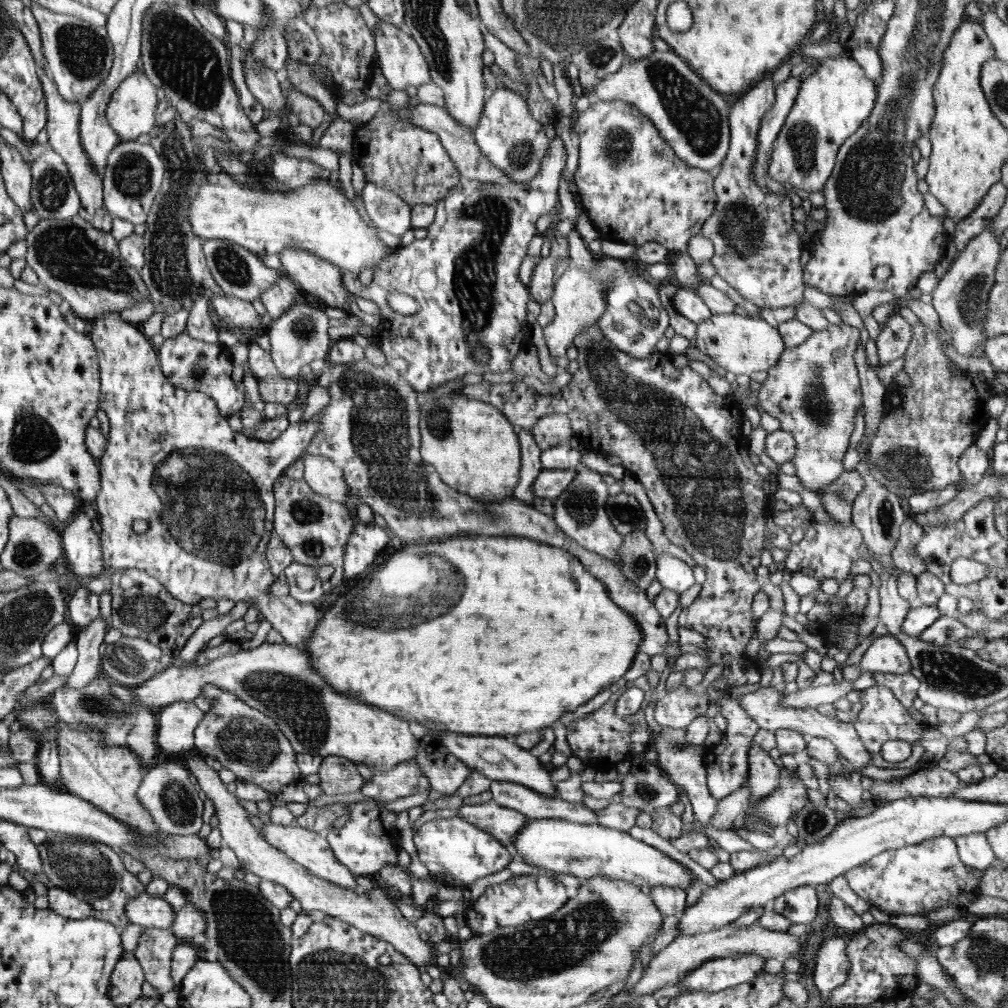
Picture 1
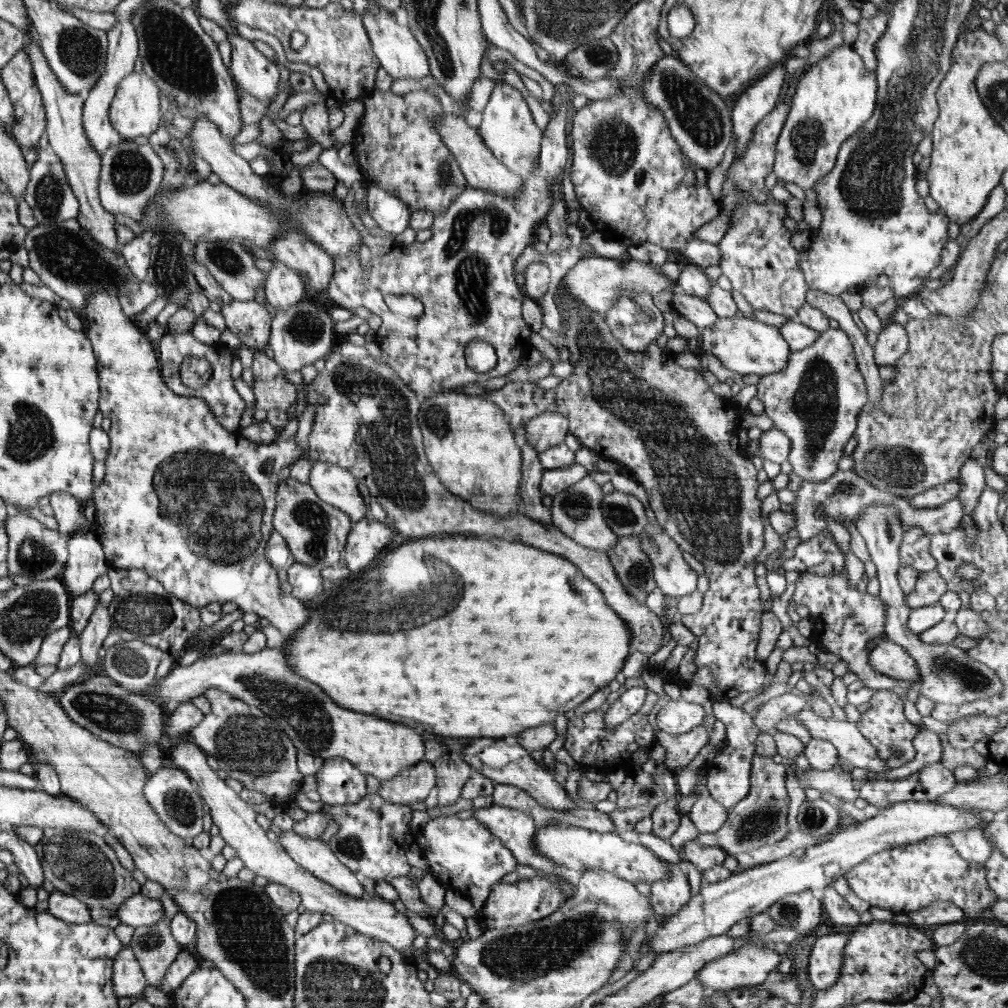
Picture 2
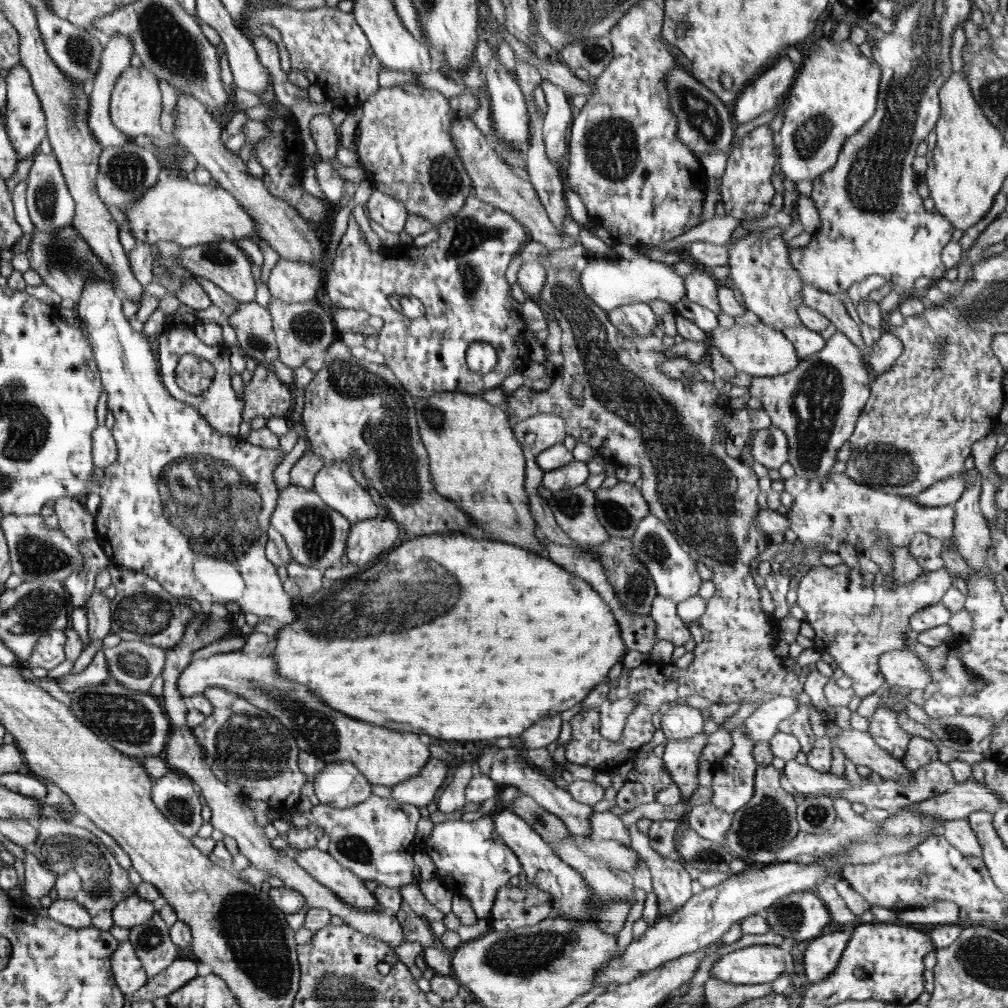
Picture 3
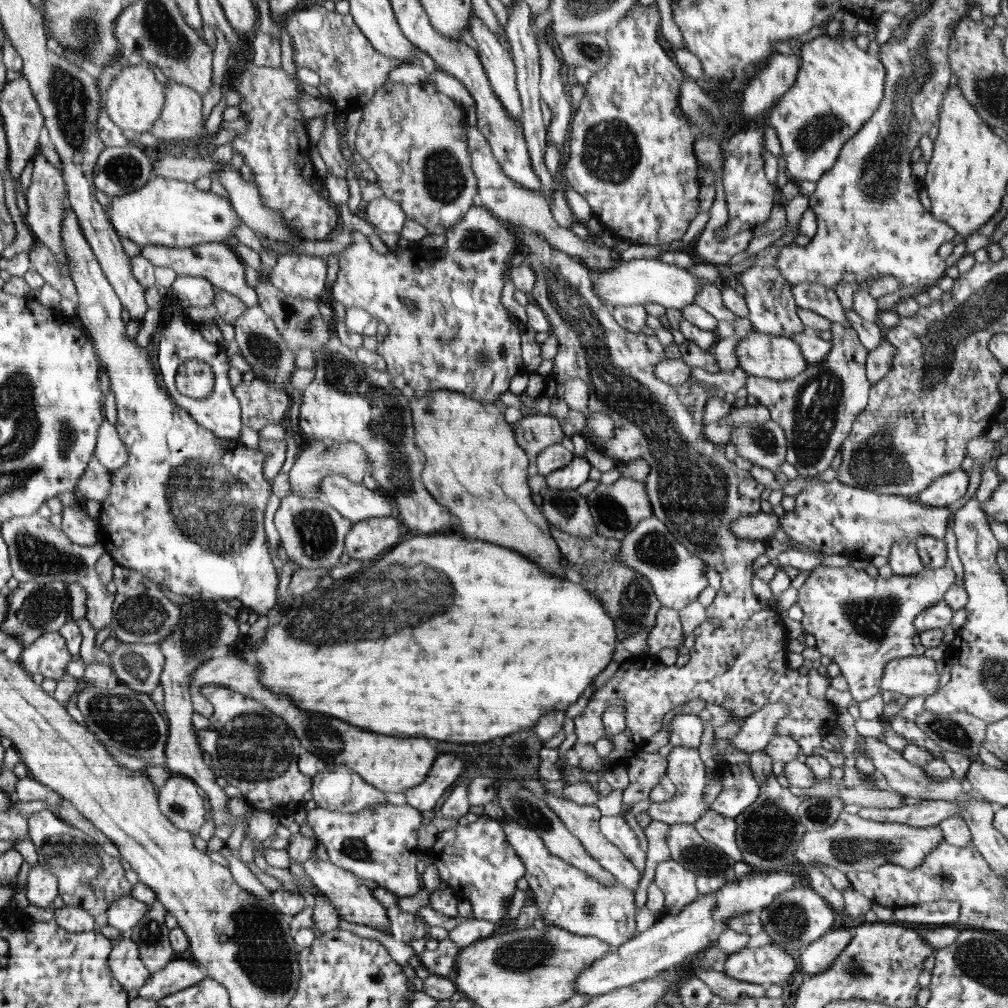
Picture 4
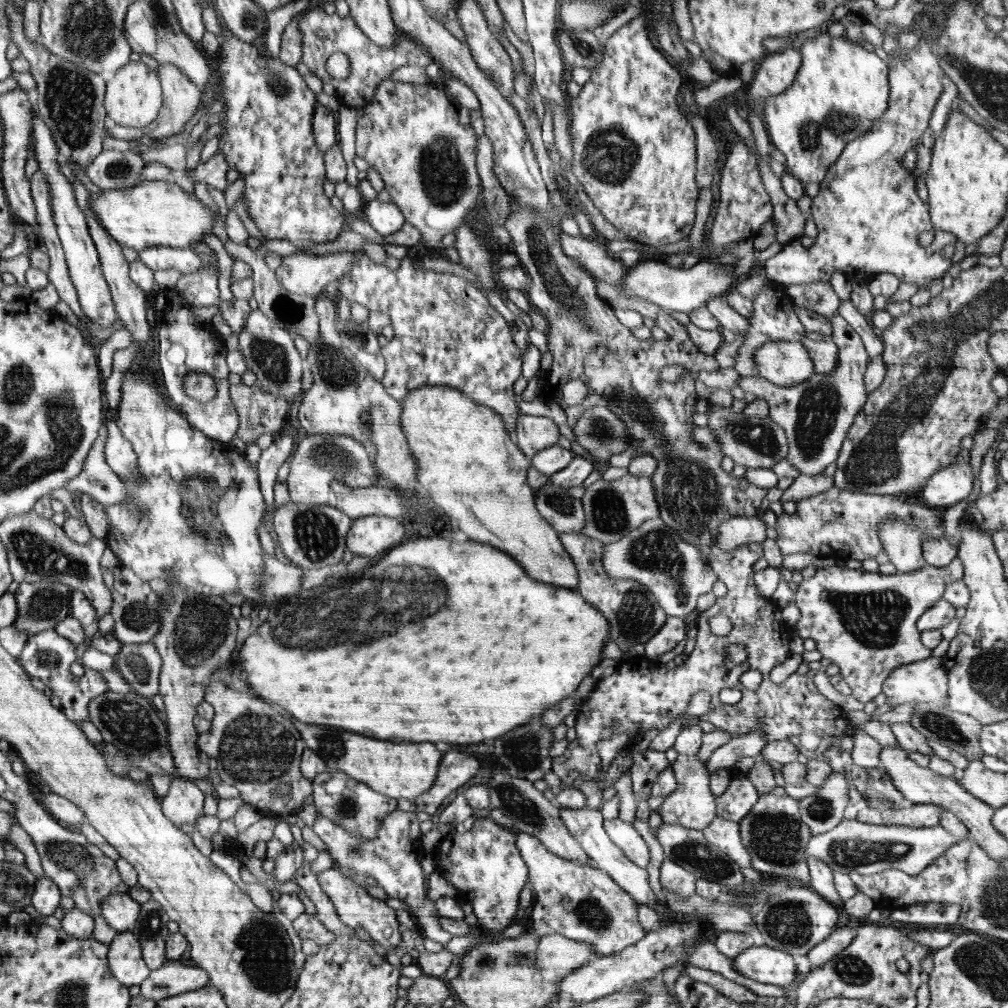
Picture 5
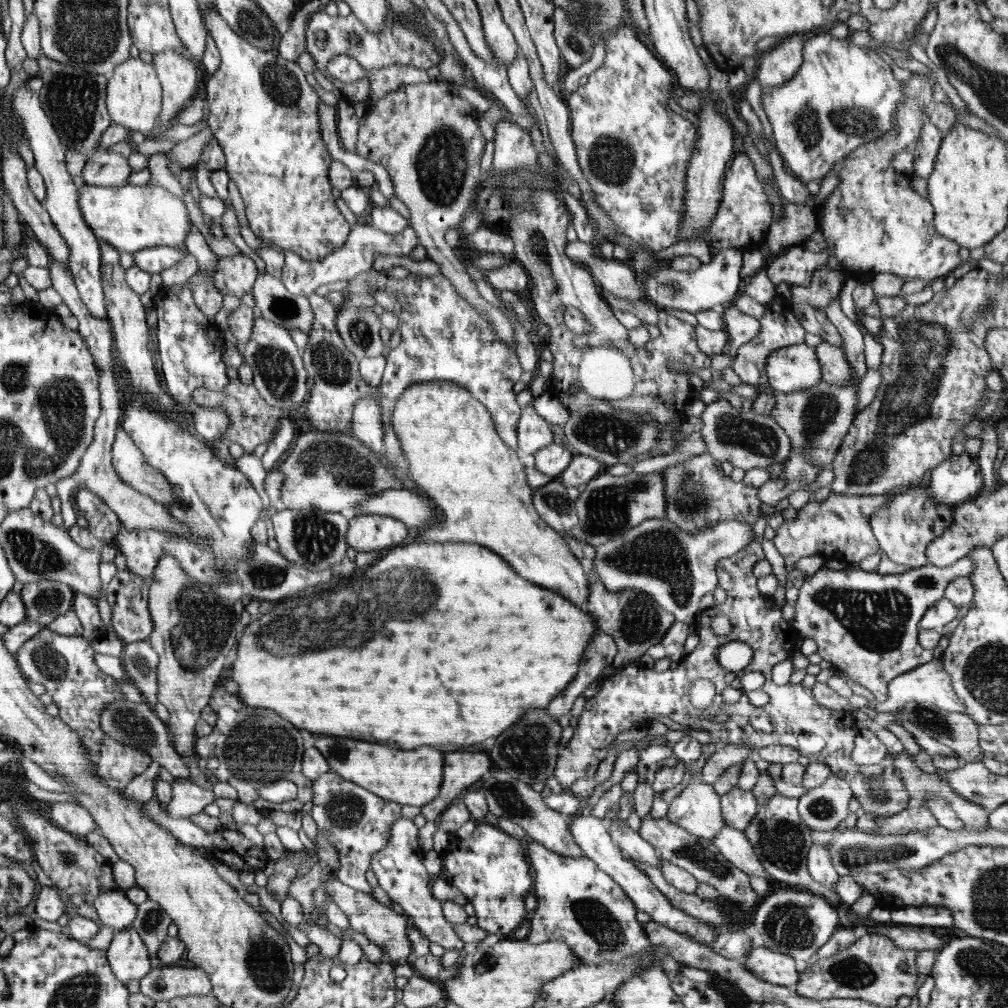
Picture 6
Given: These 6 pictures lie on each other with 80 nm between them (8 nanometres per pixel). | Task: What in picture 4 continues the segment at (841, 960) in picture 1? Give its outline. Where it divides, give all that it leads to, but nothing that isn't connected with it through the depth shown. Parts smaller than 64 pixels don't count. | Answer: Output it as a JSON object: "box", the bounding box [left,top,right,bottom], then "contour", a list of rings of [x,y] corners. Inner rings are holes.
{"box":[800,929,853,976],"contour":[[[851,929],[832,930],[801,949],[800,960],[803,971],[810,976],[828,971],[838,955],[852,940],[853,933]]]}

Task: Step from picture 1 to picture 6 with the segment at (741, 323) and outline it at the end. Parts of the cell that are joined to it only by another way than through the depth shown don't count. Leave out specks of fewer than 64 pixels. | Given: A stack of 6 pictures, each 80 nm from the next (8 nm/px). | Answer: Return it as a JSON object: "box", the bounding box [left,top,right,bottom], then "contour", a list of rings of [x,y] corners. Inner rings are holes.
{"box":[766,342,820,392],"contour":[[[805,342],[776,349],[766,357],[769,385],[780,392],[803,391],[819,383],[820,363],[814,347]]]}

